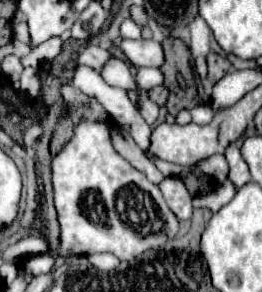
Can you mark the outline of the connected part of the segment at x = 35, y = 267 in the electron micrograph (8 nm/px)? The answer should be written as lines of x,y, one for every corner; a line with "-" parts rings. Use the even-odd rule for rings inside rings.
37,255
25,263
23,271
31,273
31,275
41,275
41,273
47,273
49,269
53,269
53,261
55,259
51,255

